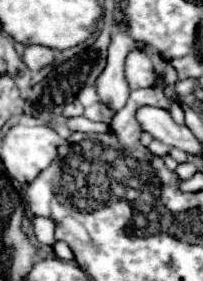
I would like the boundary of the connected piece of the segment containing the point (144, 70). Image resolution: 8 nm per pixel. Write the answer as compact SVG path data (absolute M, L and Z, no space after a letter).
M135 48L129 52L129 56L125 60L125 78L127 78L131 90L147 88L147 86L155 84L157 74L153 70L151 58L143 50Z

